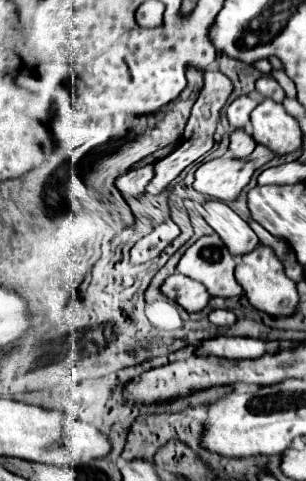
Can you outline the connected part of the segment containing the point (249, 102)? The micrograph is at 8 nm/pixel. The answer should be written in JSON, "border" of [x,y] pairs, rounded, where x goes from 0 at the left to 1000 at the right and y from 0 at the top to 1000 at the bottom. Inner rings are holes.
{"border":[[[778,200],[745,225],[739,241],[758,266],[797,266],[817,254],[817,233],[837,225],[837,204],[824,200]]]}

